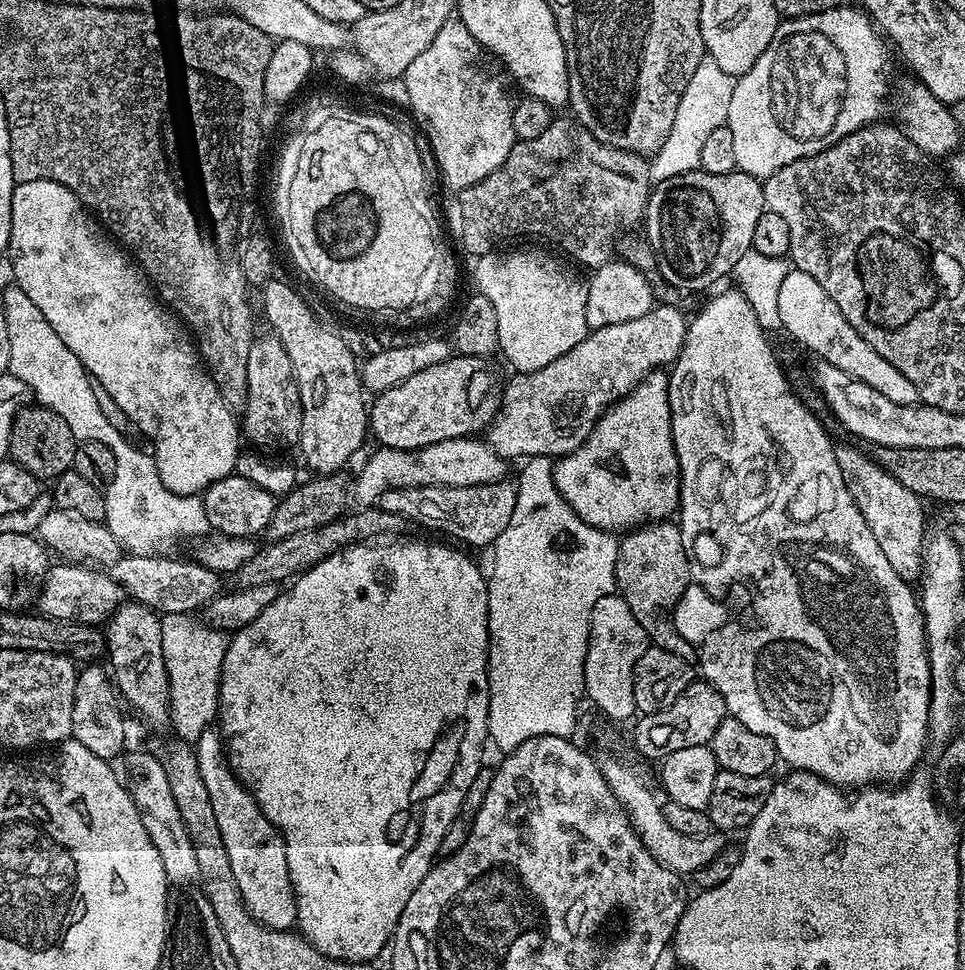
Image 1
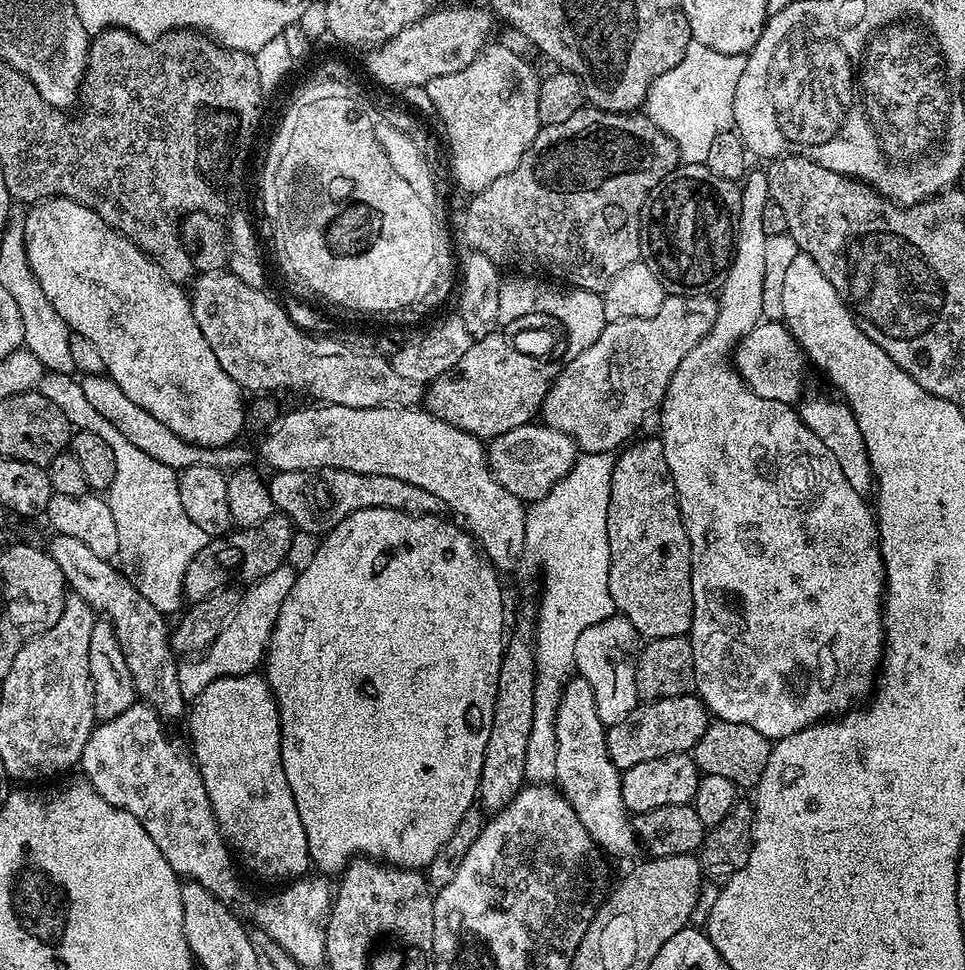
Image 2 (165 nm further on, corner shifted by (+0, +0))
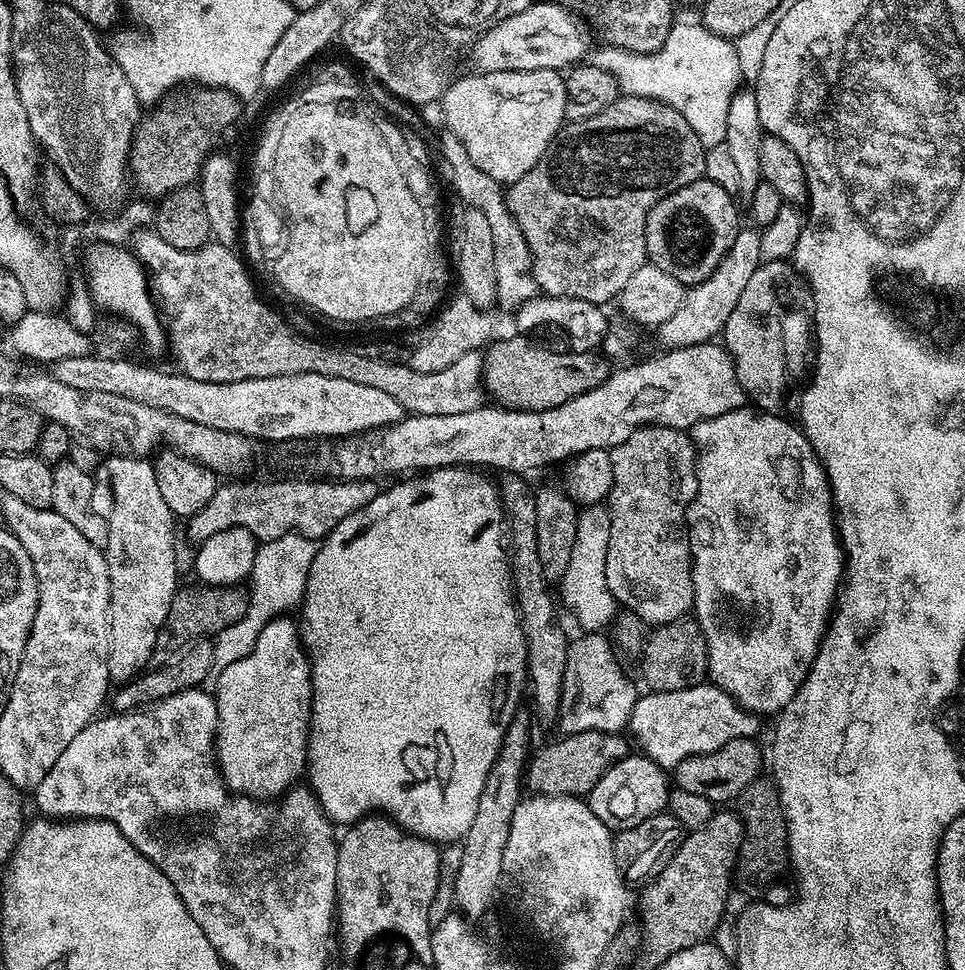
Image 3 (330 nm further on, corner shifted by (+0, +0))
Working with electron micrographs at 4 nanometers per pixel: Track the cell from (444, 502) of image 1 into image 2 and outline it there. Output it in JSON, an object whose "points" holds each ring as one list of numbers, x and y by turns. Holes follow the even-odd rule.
{"points":[[321,468,319,472,276,472,273,480,267,481,271,494,272,507,283,514,292,524,293,529,309,532,315,538,323,537,331,528,338,526,342,518,354,514,358,510,385,508,410,512,413,516,430,516,441,511,442,505,434,494,426,494,426,490,418,490,418,486,410,486,410,482,402,482,398,478,390,478,386,474,354,474,337,468]]}

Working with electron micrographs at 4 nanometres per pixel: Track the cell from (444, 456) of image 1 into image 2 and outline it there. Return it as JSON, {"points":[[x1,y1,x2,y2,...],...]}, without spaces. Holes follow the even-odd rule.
{"points":[[542,422,523,424,493,437,486,451,492,477,526,504,545,497,558,481,568,475,578,455,576,443,568,435]]}

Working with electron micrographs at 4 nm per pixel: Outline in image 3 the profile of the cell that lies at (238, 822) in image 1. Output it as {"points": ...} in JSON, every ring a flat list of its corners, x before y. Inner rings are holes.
{"points":[[281,614,258,634,258,642,246,658,234,662,231,666,219,669,215,677,216,688,214,695,216,698,216,713,218,714,218,726,216,727,216,766,220,770,220,776,229,792,234,792,242,796,250,796,254,800,271,801,273,798,279,798,297,783,296,775,303,773,306,768,308,758,308,727,312,721,312,664,308,660,308,654,304,646,304,641,300,639,300,629,295,619]]}

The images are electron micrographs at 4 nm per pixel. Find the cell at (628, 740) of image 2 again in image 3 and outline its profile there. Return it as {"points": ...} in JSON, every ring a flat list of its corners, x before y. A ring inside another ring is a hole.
{"points":[[574,732,564,734,553,744,531,753,526,765,526,788,529,793,542,796,587,797,598,778,622,758,630,754,630,740,618,732]]}

